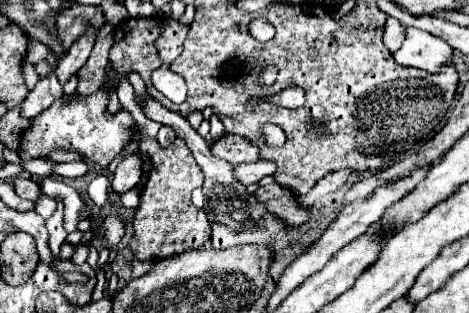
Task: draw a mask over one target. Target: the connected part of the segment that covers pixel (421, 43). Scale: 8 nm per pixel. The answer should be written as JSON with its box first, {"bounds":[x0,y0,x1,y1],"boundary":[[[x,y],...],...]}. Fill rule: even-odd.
{"bounds":[393,28,453,72],"boundary":[[[407,28],[405,40],[393,58],[401,66],[415,66],[427,72],[435,72],[443,64],[451,62],[451,52],[453,48],[441,38],[419,28]]]}

